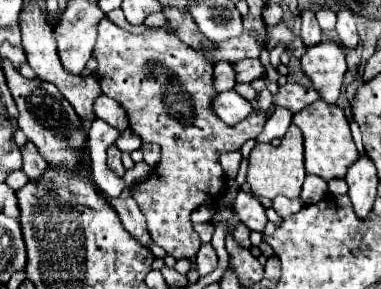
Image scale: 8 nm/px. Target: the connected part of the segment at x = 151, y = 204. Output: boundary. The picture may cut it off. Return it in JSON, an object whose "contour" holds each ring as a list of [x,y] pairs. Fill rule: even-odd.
{"contour":[[[104,17],[98,25],[94,55],[98,59],[96,77],[102,93],[124,107],[130,129],[144,143],[158,143],[162,151],[162,159],[148,181],[132,187],[132,197],[148,221],[148,231],[154,243],[174,259],[192,259],[200,245],[198,233],[190,223],[190,213],[202,205],[218,205],[214,197],[224,187],[224,171],[218,155],[236,151],[244,141],[256,139],[267,114],[264,110],[253,111],[235,126],[220,121],[212,111],[214,83],[202,81],[202,77],[214,77],[214,65],[200,51],[188,49],[188,45],[162,27],[132,35]]]}

